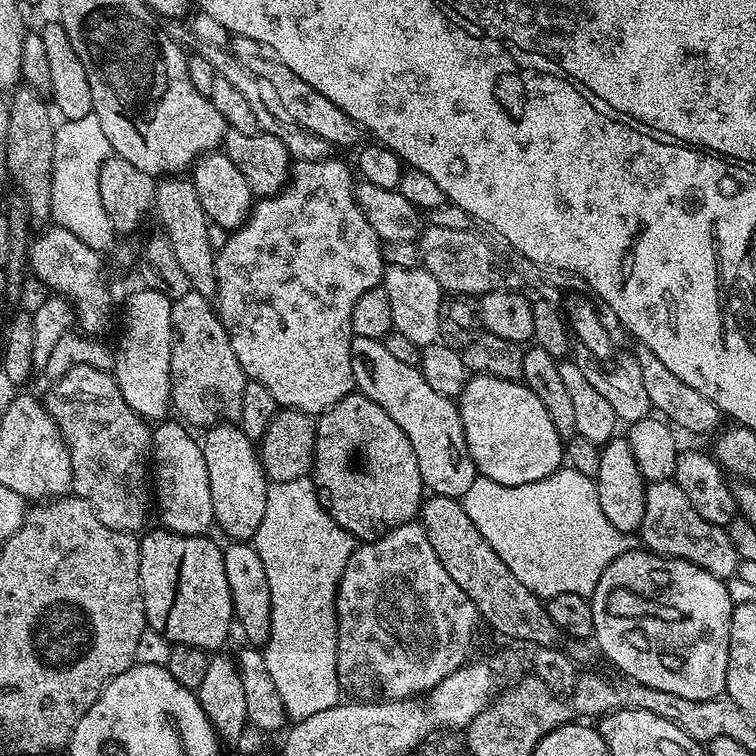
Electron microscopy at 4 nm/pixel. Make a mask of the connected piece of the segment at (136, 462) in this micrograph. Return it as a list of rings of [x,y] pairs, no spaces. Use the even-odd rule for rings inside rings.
[[[75,364],[53,384],[56,385],[42,403],[54,418],[70,454],[71,491],[92,505],[102,526],[139,533],[148,520],[148,508],[150,512],[152,428],[149,421],[127,405],[111,371]]]

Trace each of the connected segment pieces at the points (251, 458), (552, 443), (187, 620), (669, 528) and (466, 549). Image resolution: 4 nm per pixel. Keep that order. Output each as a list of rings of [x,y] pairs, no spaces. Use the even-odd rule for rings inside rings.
[[[225,422],[222,424],[213,424],[211,428],[207,429],[202,436],[202,447],[204,449],[204,457],[206,458],[206,474],[210,474],[210,498],[214,498],[214,524],[218,529],[221,528],[232,542],[248,542],[253,539],[258,530],[259,524],[262,522],[262,514],[266,514],[266,494],[268,493],[268,485],[270,483],[267,476],[264,475],[262,466],[260,465],[260,458],[258,455],[257,445],[250,438],[246,438],[246,434],[235,423]]]
[[[469,375],[458,397],[462,418],[462,430],[466,434],[466,446],[479,475],[490,478],[502,486],[522,486],[544,480],[557,472],[566,460],[566,444],[561,440],[546,406],[542,406],[538,394],[518,380],[503,380],[493,376]]]
[[[163,526],[157,529],[157,532],[145,531],[139,537],[140,585],[148,627],[158,630],[158,634],[166,637],[171,644],[198,646],[209,654],[223,649],[220,647],[227,642],[228,631],[234,628],[234,590],[226,578],[224,548],[208,540],[207,535],[182,536],[169,532]]]
[[[675,479],[648,484],[646,518],[642,518],[638,536],[639,539],[644,539],[643,547],[647,551],[694,562],[698,566],[708,568],[710,574],[721,578],[737,575],[741,559],[734,550],[734,542],[730,542],[727,527],[706,522],[706,518],[702,518],[702,514],[698,514],[694,506],[690,506],[686,494],[682,494]]]
[[[429,495],[421,504],[420,523],[427,532],[434,552],[466,596],[476,604],[481,619],[490,624],[500,635],[532,642],[541,648],[557,647],[564,640],[563,633],[551,621],[547,607],[538,597],[523,585],[506,562],[483,538],[470,516],[466,514],[463,503],[448,496]]]

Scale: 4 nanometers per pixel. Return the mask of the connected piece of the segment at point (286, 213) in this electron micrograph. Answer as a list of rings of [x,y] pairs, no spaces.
[[[335,158],[295,161],[288,177],[288,183],[285,184],[283,190],[277,196],[257,199],[253,203],[251,214],[248,215],[248,221],[240,228],[235,229],[229,235],[226,244],[216,252],[214,307],[218,318],[224,323],[224,329],[230,338],[230,346],[234,346],[234,358],[238,358],[245,377],[248,380],[262,382],[262,386],[266,386],[266,390],[270,390],[270,394],[274,394],[277,405],[302,410],[313,418],[319,417],[320,413],[327,408],[333,408],[342,398],[353,395],[354,374],[350,358],[353,335],[350,318],[358,298],[362,298],[362,294],[366,290],[381,287],[386,267],[382,241],[378,238],[378,234],[374,234],[374,226],[370,226],[370,222],[366,222],[362,210],[356,204],[354,172],[349,165],[348,168],[342,161],[335,160]]]

